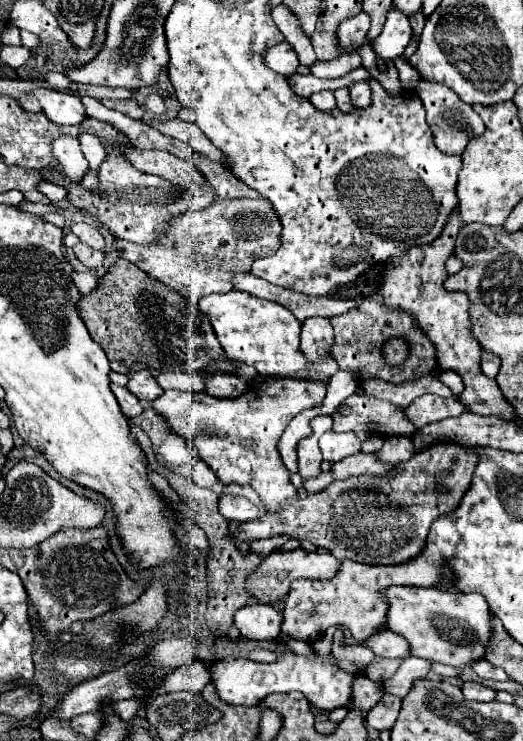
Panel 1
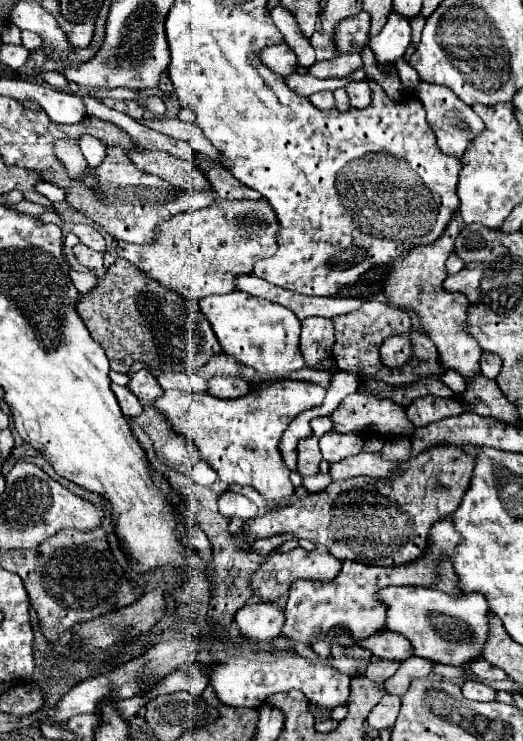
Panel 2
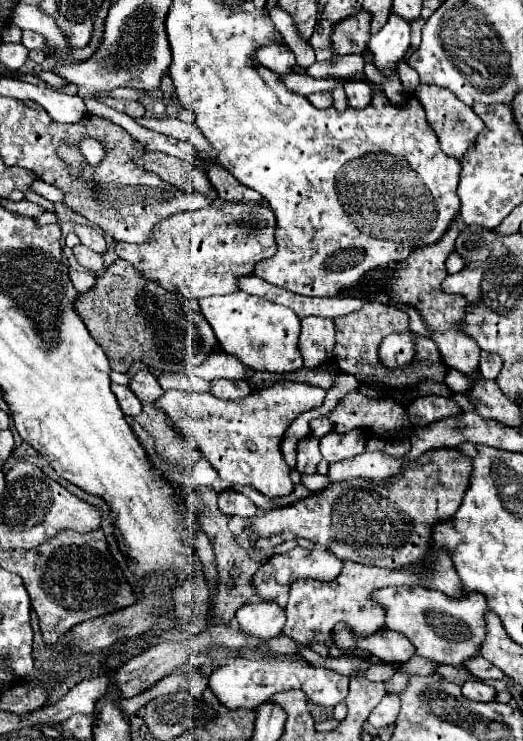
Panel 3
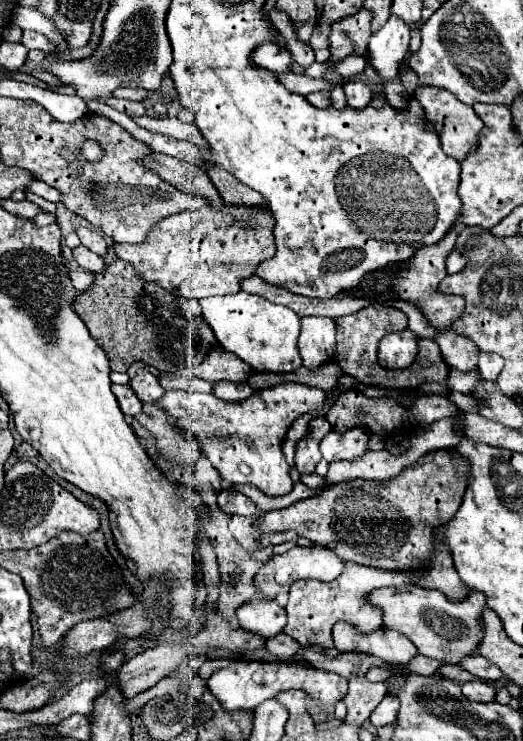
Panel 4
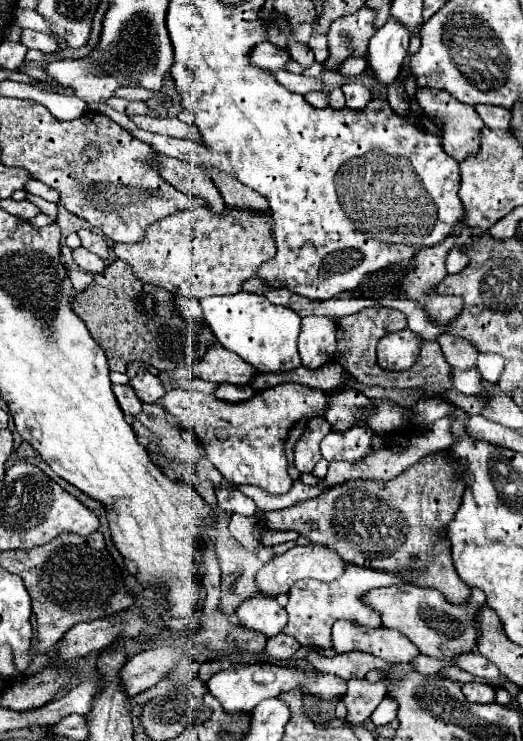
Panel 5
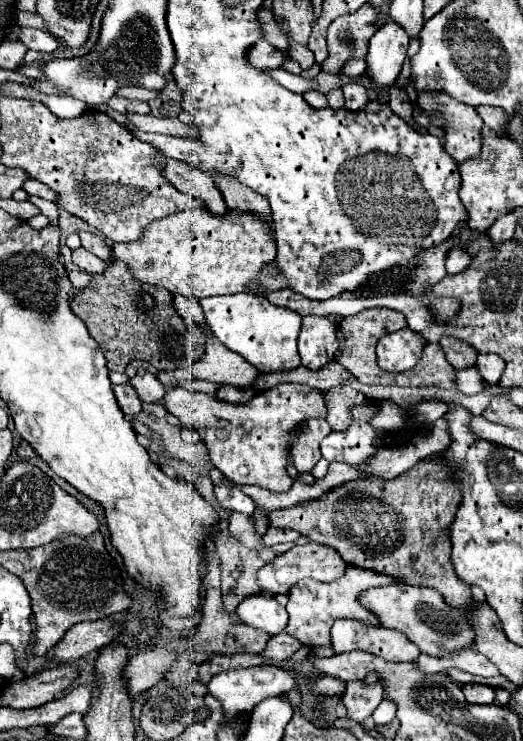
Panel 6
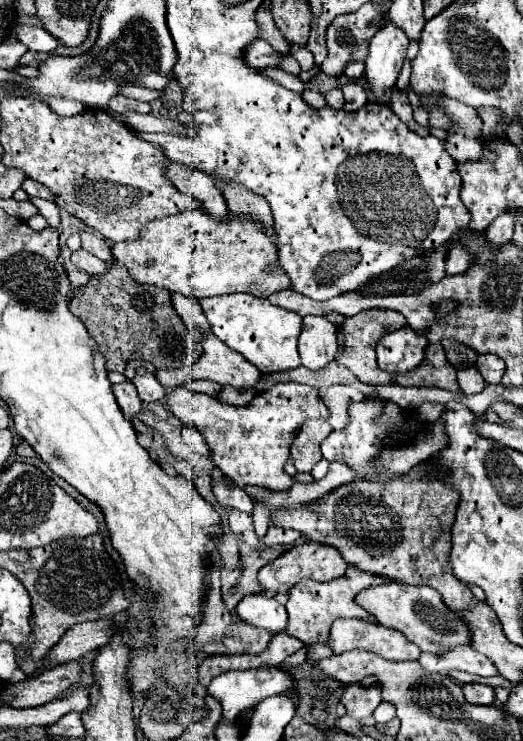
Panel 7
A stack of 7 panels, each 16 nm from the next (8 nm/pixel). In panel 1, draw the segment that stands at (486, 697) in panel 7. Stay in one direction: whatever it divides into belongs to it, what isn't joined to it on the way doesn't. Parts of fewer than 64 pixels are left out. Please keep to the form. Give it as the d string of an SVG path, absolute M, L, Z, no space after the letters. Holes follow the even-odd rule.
M464 682L462 692L464 692L464 698L476 700L476 702L492 702L496 698L496 690L480 682Z

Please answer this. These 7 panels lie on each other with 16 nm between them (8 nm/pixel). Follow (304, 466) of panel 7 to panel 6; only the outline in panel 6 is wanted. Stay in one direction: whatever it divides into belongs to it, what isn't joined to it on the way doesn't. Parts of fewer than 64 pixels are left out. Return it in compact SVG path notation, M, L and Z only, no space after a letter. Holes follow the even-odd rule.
M323 418L304 422L300 436L292 444L292 462L298 472L310 472L314 468L314 464L322 458L320 442L331 431L332 427Z

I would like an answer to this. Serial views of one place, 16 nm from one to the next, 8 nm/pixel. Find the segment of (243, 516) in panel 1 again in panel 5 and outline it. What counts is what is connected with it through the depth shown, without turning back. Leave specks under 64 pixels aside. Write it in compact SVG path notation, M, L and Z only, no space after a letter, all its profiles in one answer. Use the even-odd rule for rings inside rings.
M220 484L218 488L214 488L214 492L216 492L216 498L218 498L218 506L222 510L238 512L238 514L244 514L244 516L254 516L256 504L252 502L252 498L244 496L238 488Z

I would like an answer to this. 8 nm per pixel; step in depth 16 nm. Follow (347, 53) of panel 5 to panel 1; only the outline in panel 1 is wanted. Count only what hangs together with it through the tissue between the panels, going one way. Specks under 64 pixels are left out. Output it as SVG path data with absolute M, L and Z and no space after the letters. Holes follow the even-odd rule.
M360 12L354 18L348 18L336 30L336 40L340 42L342 52L356 52L360 44L366 44L366 34L370 30L370 16Z

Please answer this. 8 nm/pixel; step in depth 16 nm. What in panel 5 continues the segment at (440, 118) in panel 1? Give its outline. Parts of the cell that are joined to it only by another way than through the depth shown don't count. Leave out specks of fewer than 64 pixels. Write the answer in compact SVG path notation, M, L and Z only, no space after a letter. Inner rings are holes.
M422 88L416 92L416 100L420 104L420 108L428 114L428 118L438 118L442 120L442 148L446 154L450 154L456 162L466 160L468 156L478 154L480 150L480 130L482 130L482 118L476 114L476 110L468 104L458 102L456 98L452 98L448 92L440 92L440 90L430 90L430 88Z

